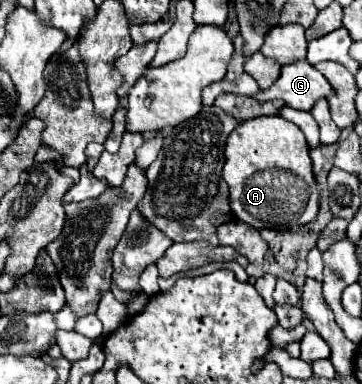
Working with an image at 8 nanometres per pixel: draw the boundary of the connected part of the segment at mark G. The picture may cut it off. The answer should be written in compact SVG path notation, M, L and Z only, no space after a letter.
M298 61L284 65L274 87L260 91L258 101L282 99L292 109L310 111L318 99L326 99L330 95L334 95L334 89L324 75L308 61Z

